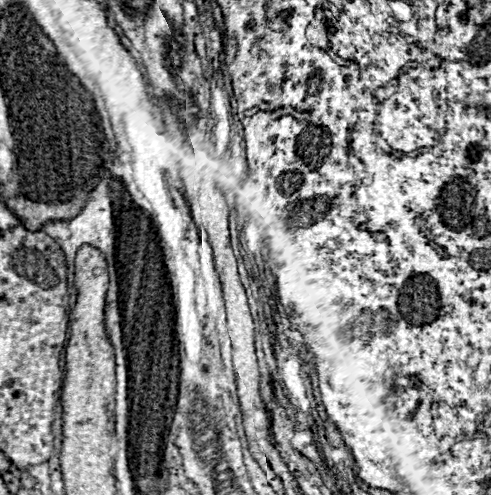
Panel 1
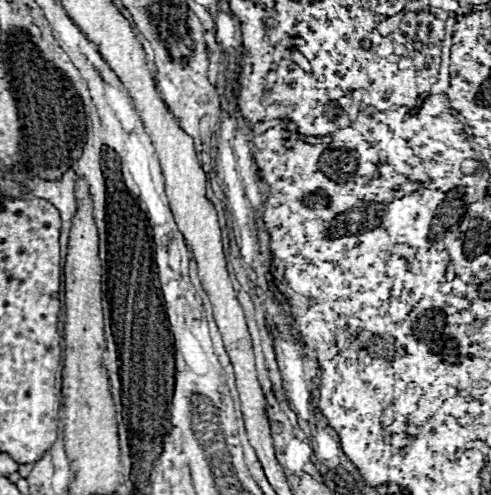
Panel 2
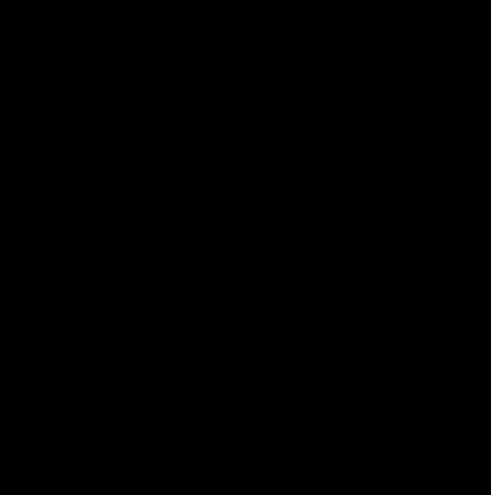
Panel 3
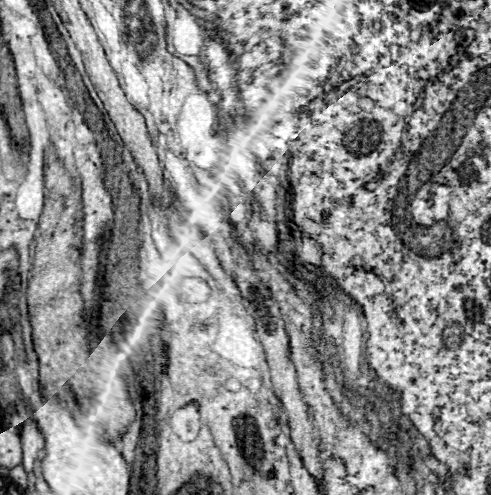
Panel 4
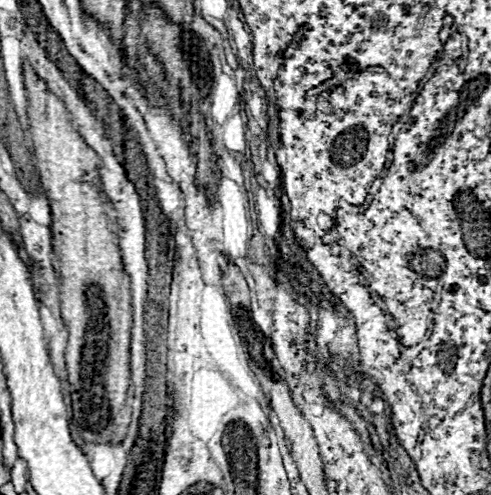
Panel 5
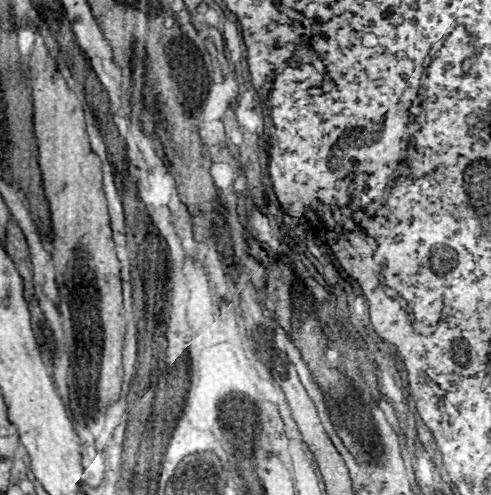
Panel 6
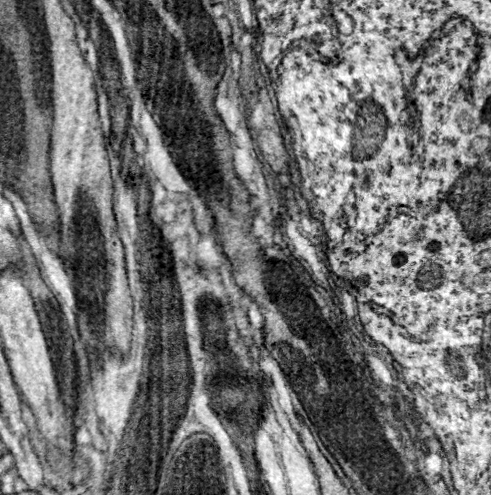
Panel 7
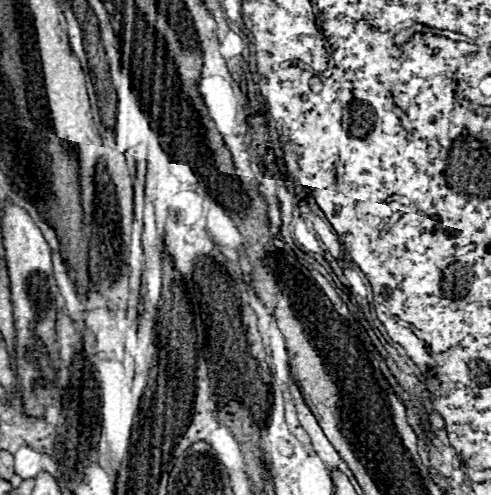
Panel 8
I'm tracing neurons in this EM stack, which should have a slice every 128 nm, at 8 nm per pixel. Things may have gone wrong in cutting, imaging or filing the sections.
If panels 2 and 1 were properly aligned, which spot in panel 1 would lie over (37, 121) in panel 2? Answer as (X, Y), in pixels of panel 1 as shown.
(39, 146)

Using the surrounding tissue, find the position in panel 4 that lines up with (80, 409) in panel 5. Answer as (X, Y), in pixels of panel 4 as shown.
(84, 392)

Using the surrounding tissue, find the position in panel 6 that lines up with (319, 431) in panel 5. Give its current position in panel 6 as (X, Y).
(328, 421)

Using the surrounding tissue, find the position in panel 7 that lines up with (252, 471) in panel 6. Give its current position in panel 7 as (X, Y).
(249, 472)

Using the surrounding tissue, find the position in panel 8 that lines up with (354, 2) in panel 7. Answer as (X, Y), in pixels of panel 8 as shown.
(344, 16)

